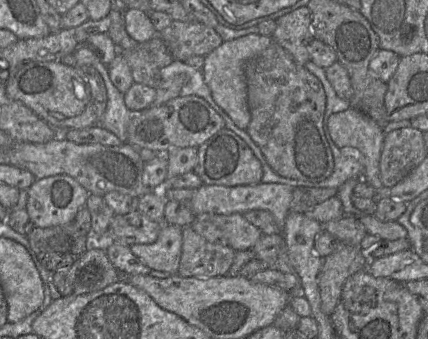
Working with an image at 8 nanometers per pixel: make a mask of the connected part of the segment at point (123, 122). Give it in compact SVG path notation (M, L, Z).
M99 60L95 63L95 68L103 78L108 97L106 110L98 125L115 134L123 143L127 143L127 127L136 113L127 108L124 95L110 80L107 66Z

